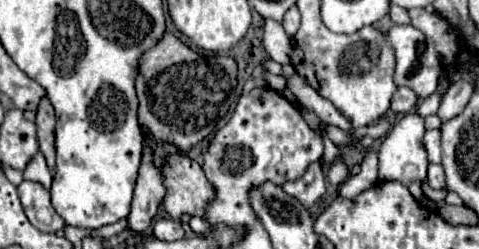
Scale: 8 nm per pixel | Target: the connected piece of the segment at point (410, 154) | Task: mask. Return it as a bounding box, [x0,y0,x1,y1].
[380,112,428,186]

